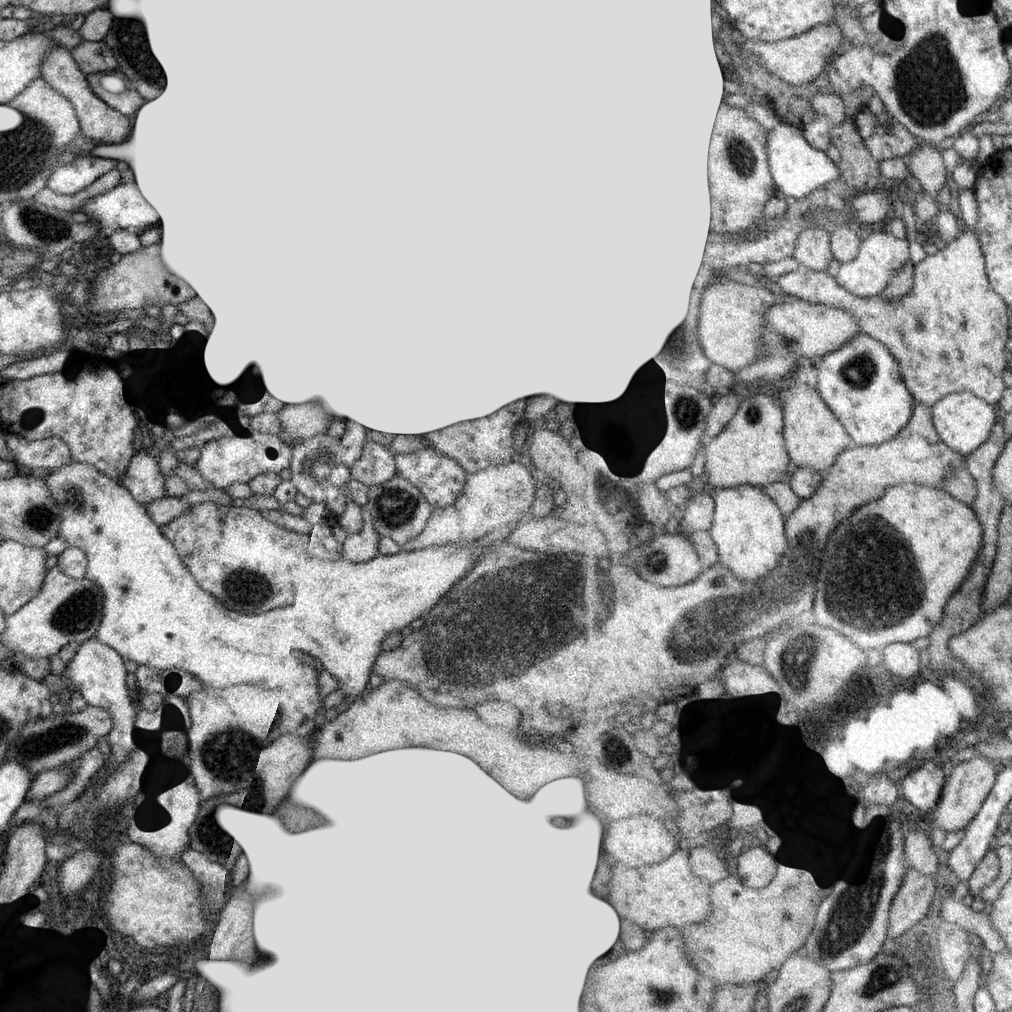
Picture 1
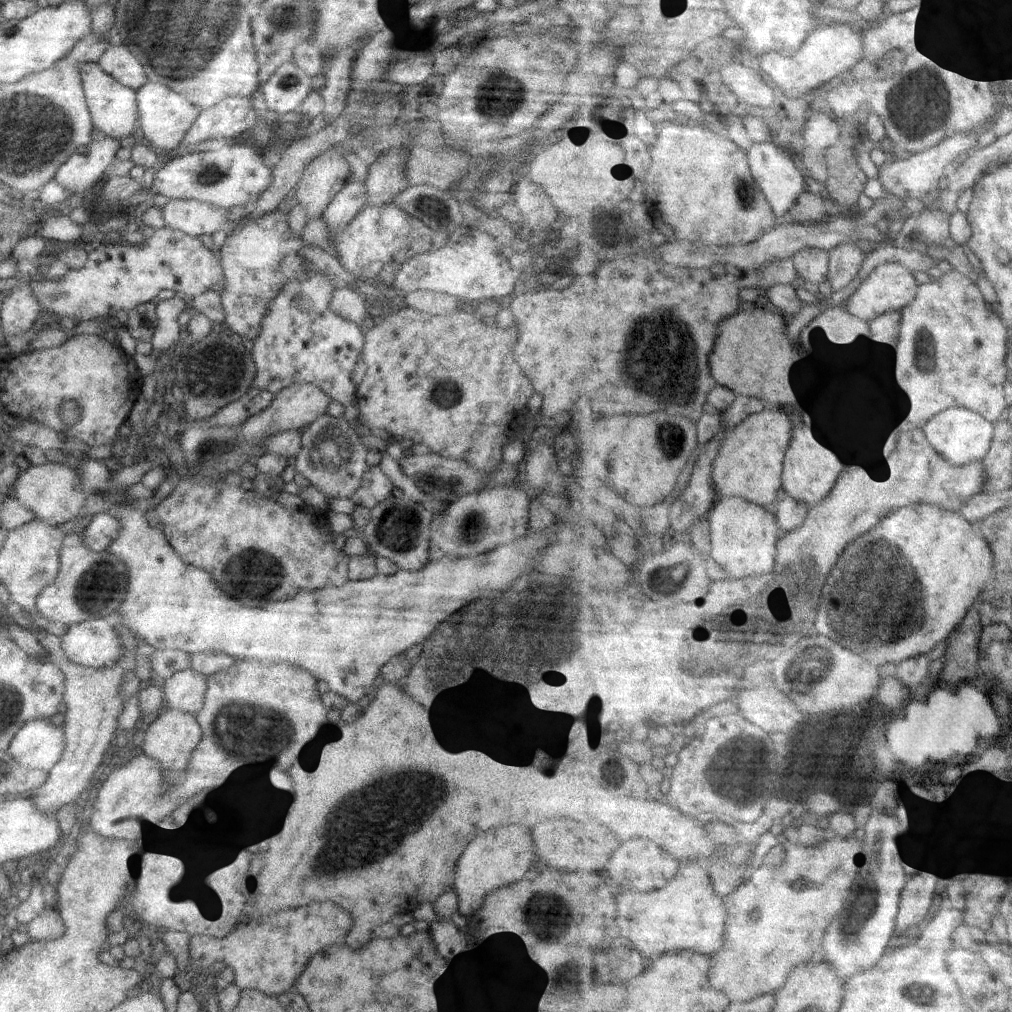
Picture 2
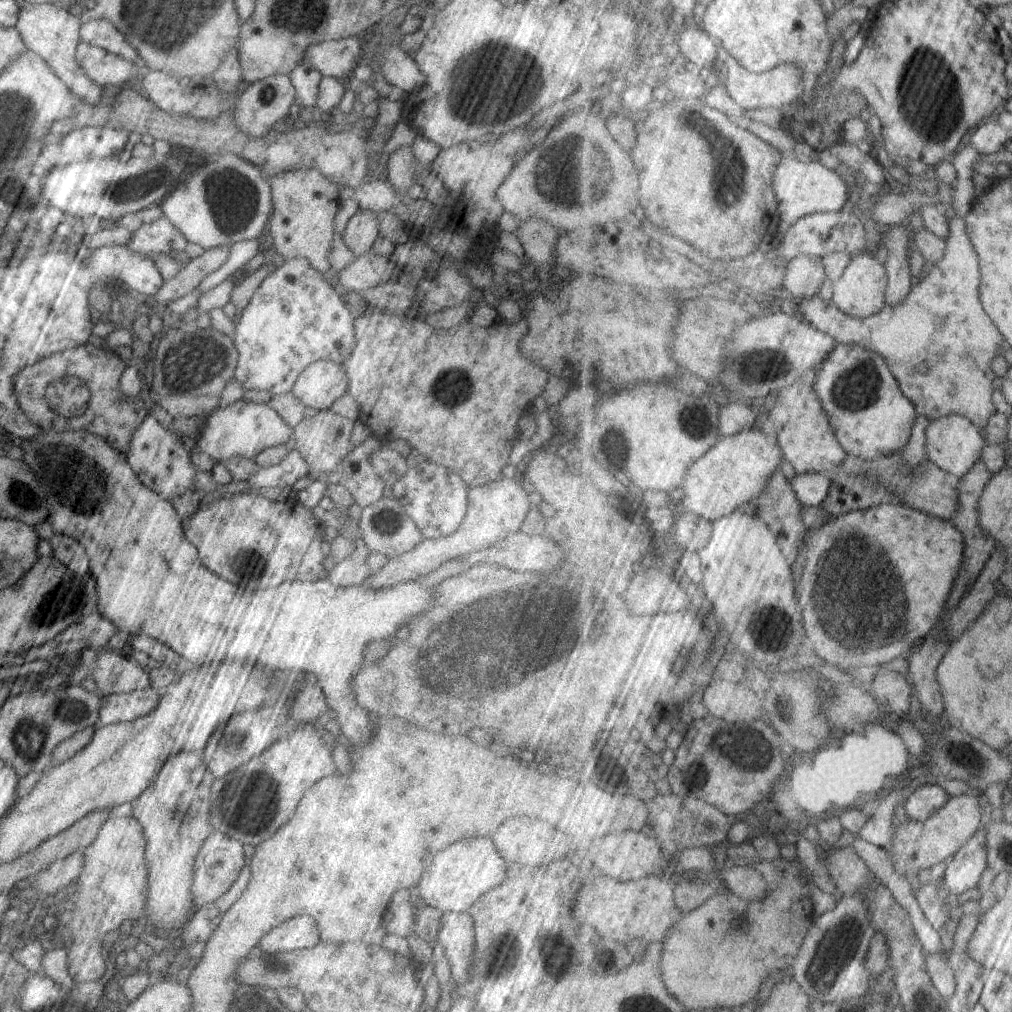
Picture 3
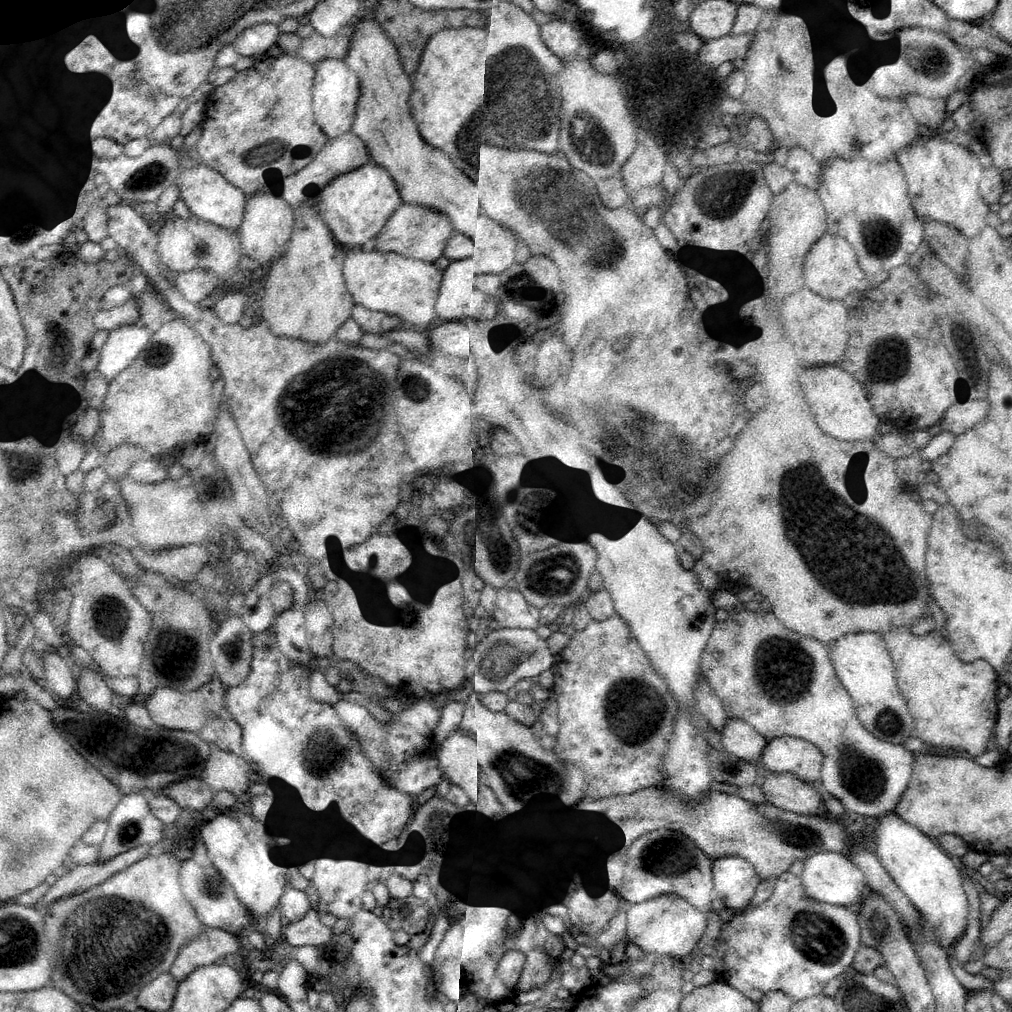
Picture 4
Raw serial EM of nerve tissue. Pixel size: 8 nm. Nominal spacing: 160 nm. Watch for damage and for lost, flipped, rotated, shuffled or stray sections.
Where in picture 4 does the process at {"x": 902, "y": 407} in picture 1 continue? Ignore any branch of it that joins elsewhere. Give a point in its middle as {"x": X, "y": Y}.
{"x": 355, "y": 204}

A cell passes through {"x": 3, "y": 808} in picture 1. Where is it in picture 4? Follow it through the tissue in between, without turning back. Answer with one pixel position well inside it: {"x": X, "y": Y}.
{"x": 828, "y": 877}

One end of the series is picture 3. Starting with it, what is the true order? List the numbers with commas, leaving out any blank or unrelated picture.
3, 1, 2, 4

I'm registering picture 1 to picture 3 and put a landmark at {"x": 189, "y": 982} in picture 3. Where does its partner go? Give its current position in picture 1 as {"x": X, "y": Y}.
{"x": 184, "y": 1002}

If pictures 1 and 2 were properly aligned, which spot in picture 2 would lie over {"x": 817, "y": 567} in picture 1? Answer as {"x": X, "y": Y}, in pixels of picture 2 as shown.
{"x": 812, "y": 587}

